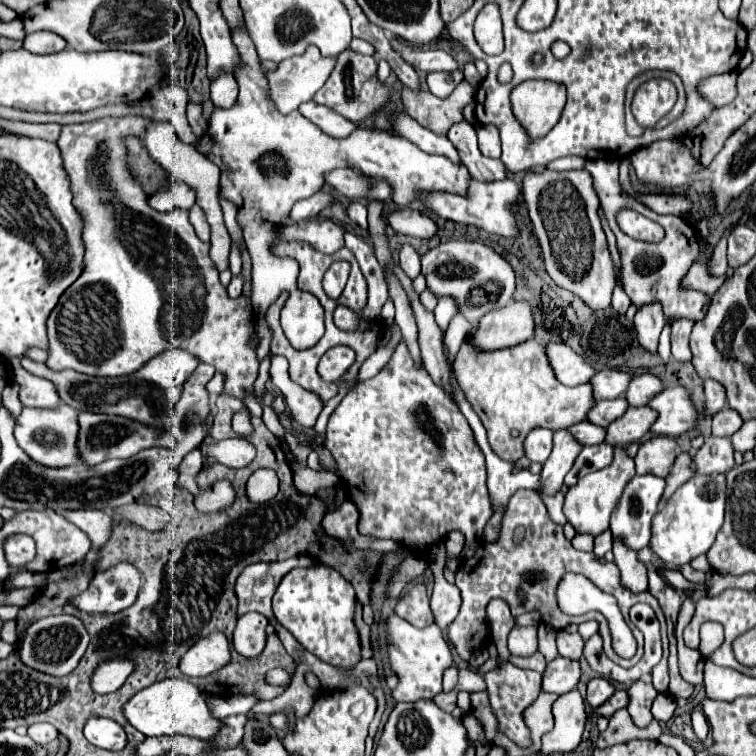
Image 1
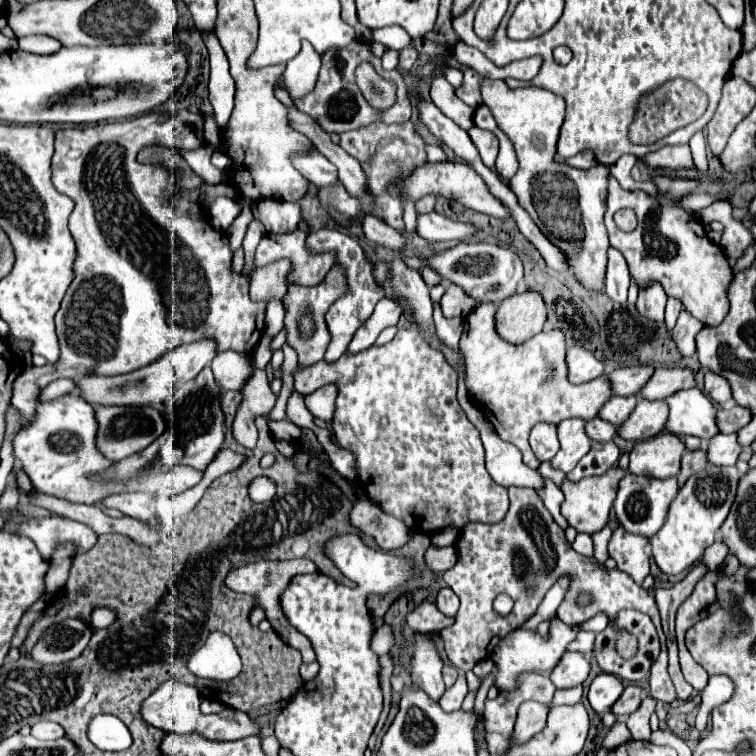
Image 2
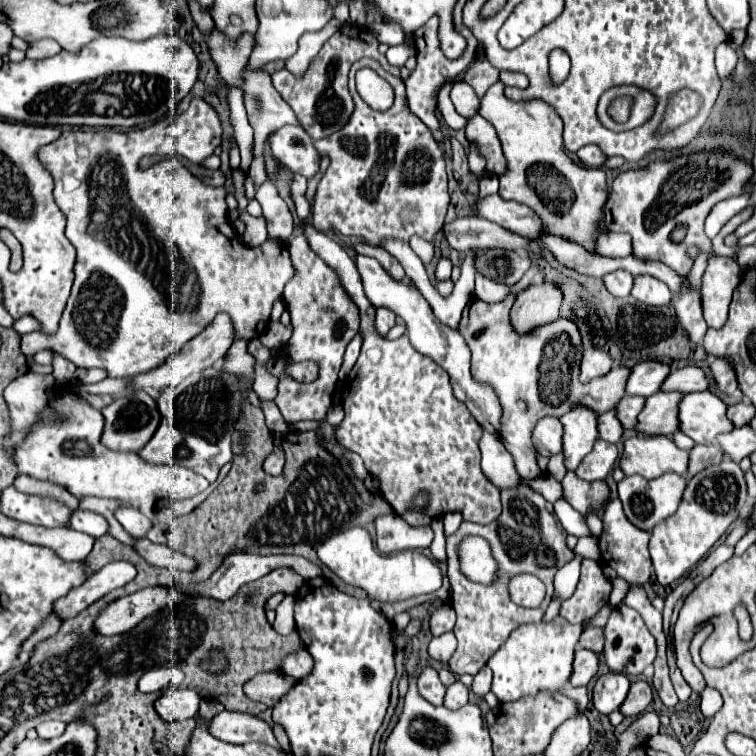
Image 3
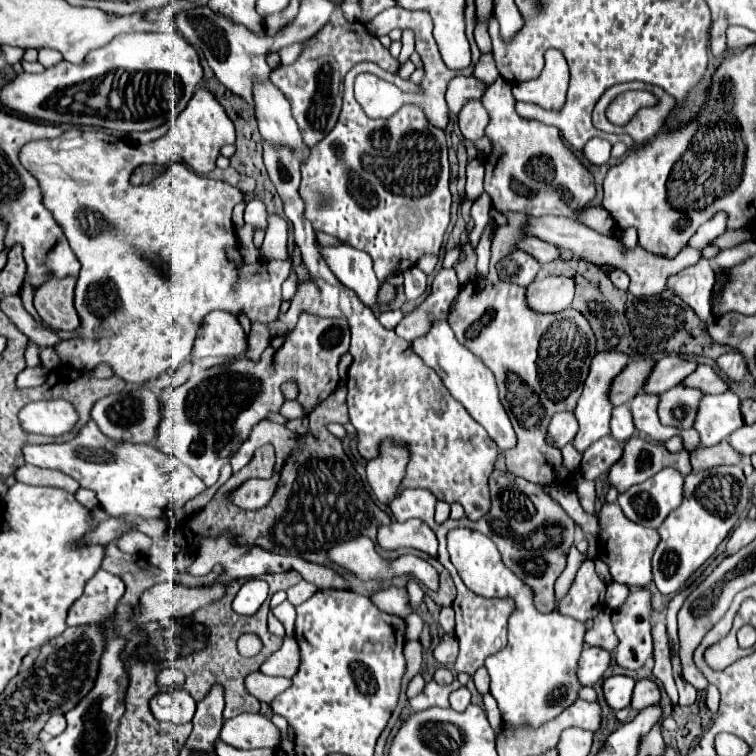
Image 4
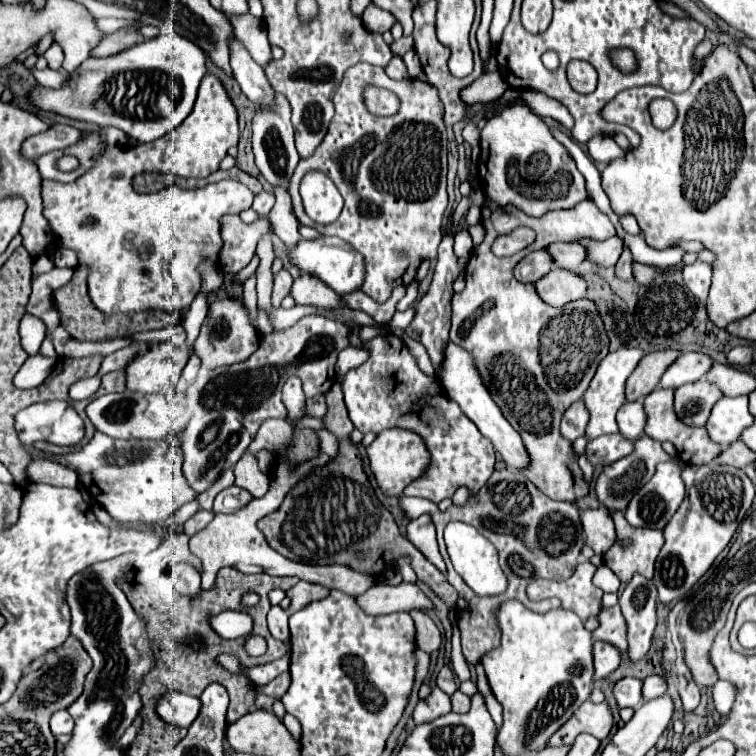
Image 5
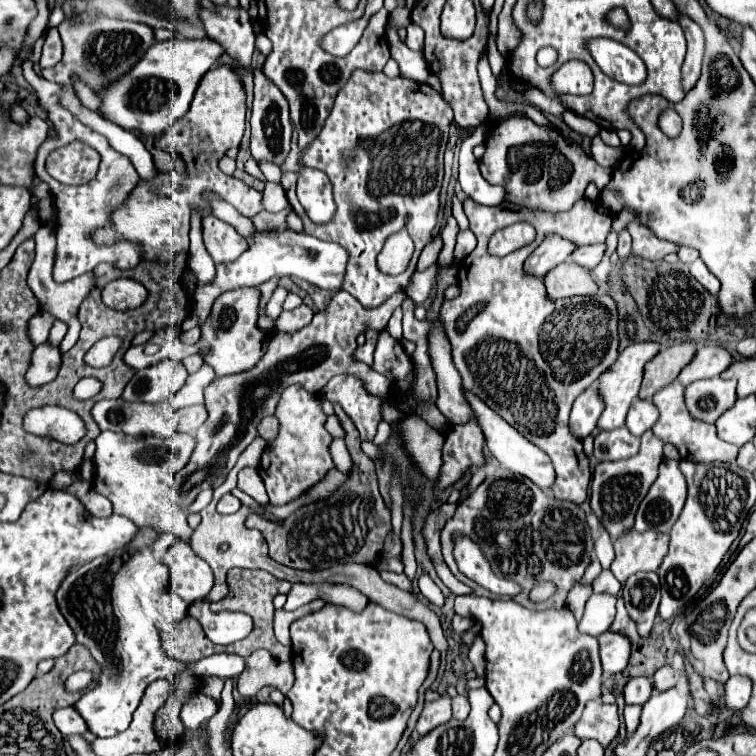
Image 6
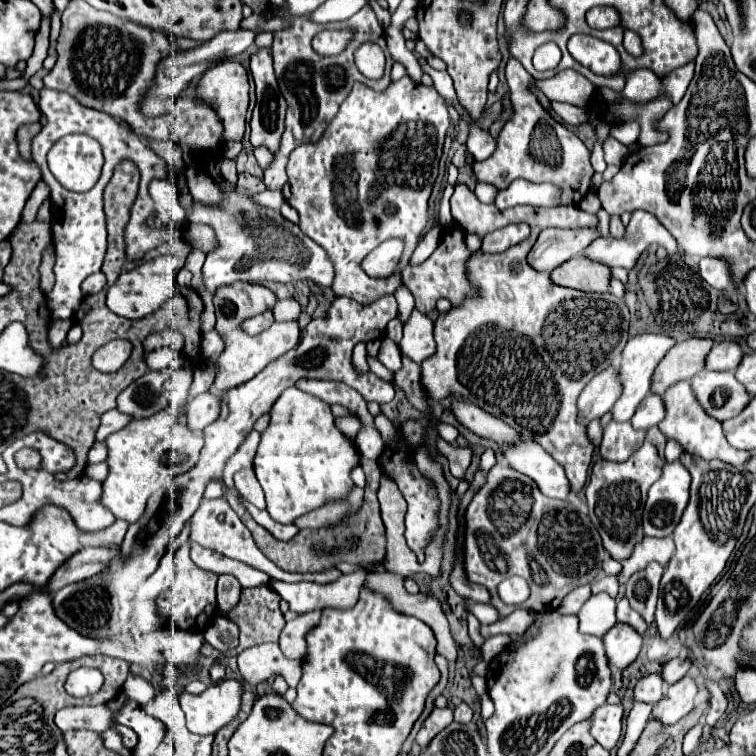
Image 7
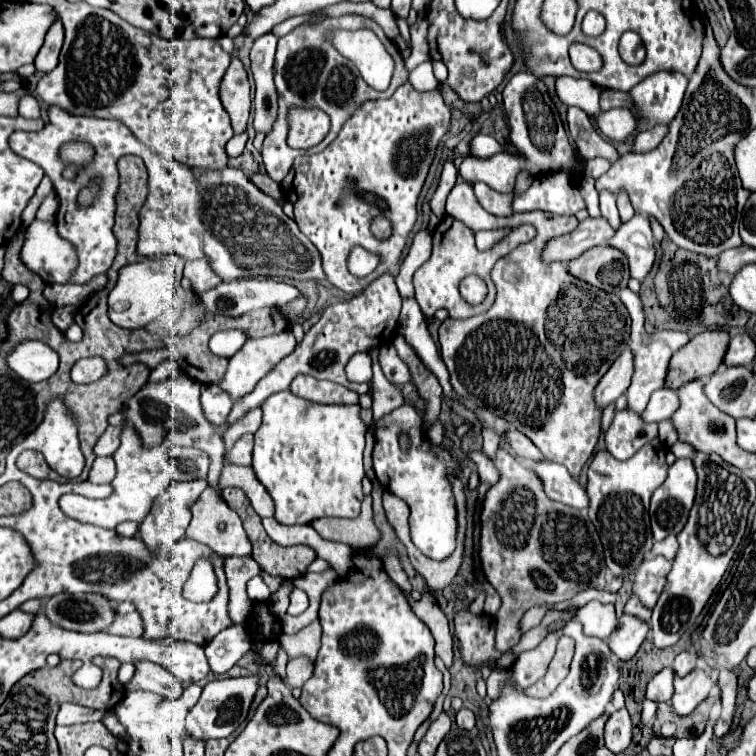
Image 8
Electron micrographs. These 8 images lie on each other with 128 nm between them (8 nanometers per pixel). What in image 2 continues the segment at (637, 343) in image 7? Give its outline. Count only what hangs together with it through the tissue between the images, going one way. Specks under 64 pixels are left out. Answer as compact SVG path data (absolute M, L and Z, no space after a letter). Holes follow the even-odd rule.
M568 348L568 378L572 382L588 382L604 374L604 364L586 348ZM570 418L570 420L564 420L558 424L560 450L552 458L554 468L558 468L562 472L570 472L580 462L580 458L590 450L592 440L588 438L584 426L586 426L586 422L580 418Z

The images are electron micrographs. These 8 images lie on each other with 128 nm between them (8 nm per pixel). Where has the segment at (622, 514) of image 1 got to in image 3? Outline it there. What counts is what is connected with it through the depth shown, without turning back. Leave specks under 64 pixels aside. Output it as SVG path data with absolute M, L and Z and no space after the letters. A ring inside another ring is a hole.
M666 472L660 478L654 480L644 480L640 476L626 476L622 482L618 482L618 498L622 500L624 506L624 514L626 518L640 530L652 530L658 522L666 520L668 516L672 516L680 502L682 502L682 494L686 488L686 480L682 476L678 476L676 472Z

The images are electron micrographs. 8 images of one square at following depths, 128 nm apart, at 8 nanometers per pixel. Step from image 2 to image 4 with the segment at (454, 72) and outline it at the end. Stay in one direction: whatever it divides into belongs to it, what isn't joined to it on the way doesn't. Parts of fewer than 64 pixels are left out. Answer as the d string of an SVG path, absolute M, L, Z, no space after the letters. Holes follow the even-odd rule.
M468 102L460 110L458 118L460 118L460 130L466 140L476 142L476 138L482 138L484 128L488 124L488 114L480 102Z

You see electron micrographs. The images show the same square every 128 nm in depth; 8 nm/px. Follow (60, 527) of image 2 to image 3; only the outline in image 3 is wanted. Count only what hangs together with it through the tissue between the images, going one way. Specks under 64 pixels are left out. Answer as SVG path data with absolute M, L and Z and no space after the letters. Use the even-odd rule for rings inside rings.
M76 510L72 514L72 520L70 520L70 528L72 530L80 530L80 532L86 532L94 538L100 538L108 532L108 522L102 514L96 514L96 512L84 512L84 510Z

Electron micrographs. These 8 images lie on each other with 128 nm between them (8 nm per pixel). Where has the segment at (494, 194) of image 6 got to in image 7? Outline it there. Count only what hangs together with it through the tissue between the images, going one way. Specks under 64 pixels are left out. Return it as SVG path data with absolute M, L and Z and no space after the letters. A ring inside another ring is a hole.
M514 180L506 190L500 190L496 196L496 206L500 210L512 208L512 206L560 206L560 188L554 184L542 182L542 184L532 184L528 180Z

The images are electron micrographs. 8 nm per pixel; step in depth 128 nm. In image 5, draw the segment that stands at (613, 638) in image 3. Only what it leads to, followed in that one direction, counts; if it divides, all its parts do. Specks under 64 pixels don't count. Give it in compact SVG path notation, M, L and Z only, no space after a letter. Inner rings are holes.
M636 574L620 594L620 608L628 622L628 652L632 660L640 660L650 648L656 628L656 606L656 586L640 574Z

